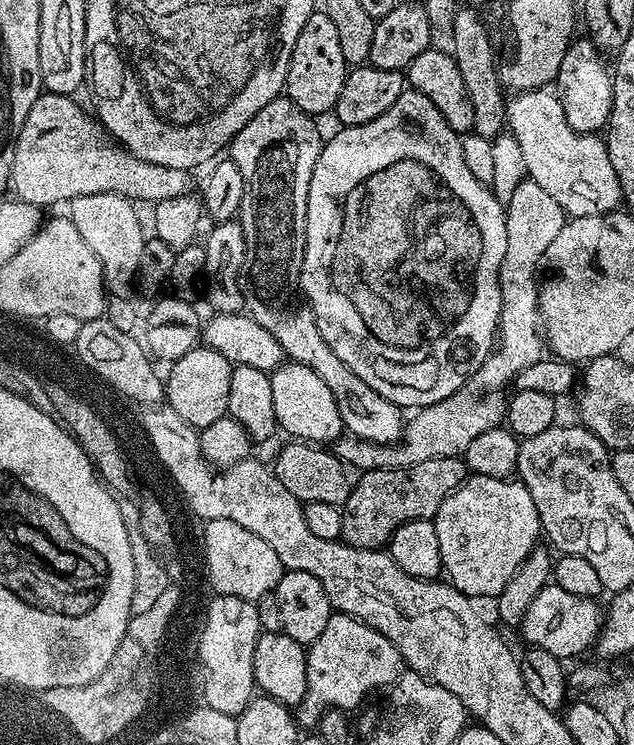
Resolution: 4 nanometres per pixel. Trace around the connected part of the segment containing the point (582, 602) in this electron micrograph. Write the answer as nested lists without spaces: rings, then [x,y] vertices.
[[[550,582],[536,595],[534,602],[530,602],[530,608],[526,610],[518,627],[518,632],[524,635],[525,641],[523,643],[527,647],[547,650],[549,654],[557,656],[561,662],[568,662],[571,656],[580,656],[587,648],[589,651],[595,645],[602,623],[602,608],[601,605],[600,608],[598,605],[596,600],[578,598],[578,594],[569,594],[567,590],[562,590],[562,586]]]

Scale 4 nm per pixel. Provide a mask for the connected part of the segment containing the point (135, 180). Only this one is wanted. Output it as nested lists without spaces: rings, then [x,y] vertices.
[[[49,91],[30,106],[18,141],[19,199],[37,206],[63,205],[86,194],[113,192],[133,202],[155,202],[187,196],[193,191],[193,173],[189,169],[158,166],[138,158],[117,144],[99,119],[89,109],[88,112],[76,98]]]

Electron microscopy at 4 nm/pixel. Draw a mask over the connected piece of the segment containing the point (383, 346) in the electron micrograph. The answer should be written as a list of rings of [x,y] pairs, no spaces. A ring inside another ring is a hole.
[[[405,90],[398,98],[398,102],[394,102],[394,106],[390,106],[390,110],[386,110],[386,114],[374,118],[374,122],[366,122],[362,126],[350,126],[349,128],[341,127],[339,131],[334,133],[329,140],[327,137],[323,141],[318,154],[318,162],[314,162],[314,174],[310,174],[310,194],[306,202],[306,246],[300,271],[300,291],[308,307],[316,315],[318,330],[322,334],[322,338],[326,338],[330,350],[334,350],[334,354],[338,354],[338,358],[342,358],[342,362],[346,362],[346,366],[350,366],[350,370],[354,370],[354,374],[358,374],[358,378],[362,378],[362,382],[366,382],[366,386],[370,386],[370,390],[378,390],[378,394],[382,394],[382,398],[386,398],[401,410],[415,410],[437,404],[450,398],[459,388],[464,387],[466,381],[480,369],[485,358],[492,355],[494,351],[494,341],[497,339],[500,326],[500,267],[506,254],[505,205],[495,197],[489,185],[478,182],[478,178],[474,178],[474,174],[470,174],[470,169],[466,166],[466,158],[462,158],[461,137],[454,130],[450,130],[446,118],[442,118],[442,114],[438,114],[434,102],[430,102],[430,98],[426,98],[421,92]]]

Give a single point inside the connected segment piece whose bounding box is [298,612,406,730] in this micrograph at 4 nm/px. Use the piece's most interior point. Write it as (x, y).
(349, 660)

